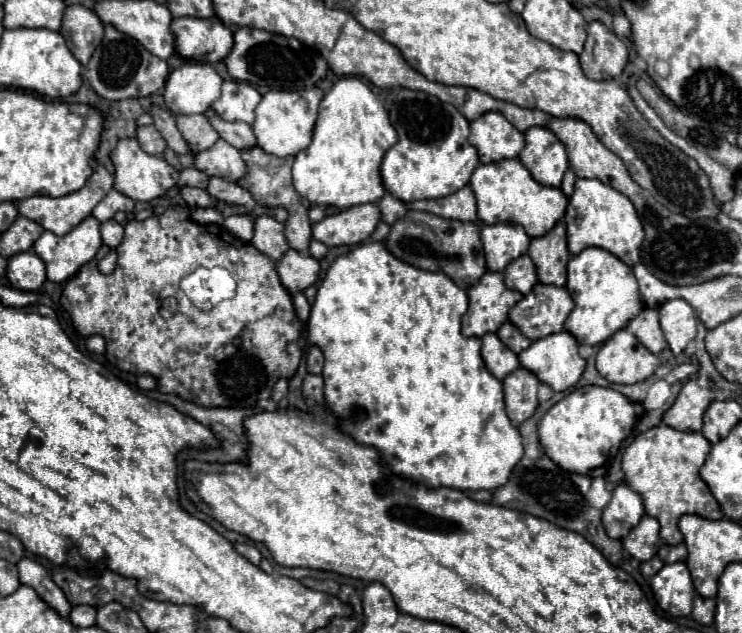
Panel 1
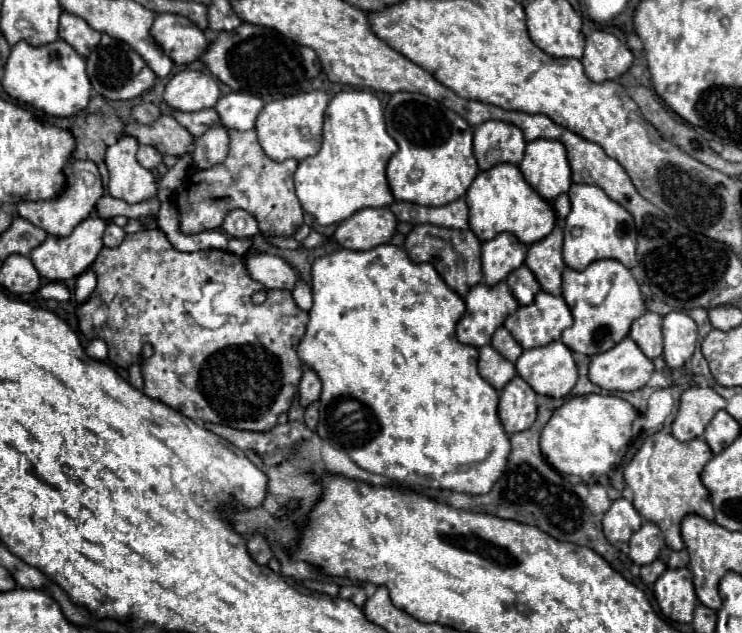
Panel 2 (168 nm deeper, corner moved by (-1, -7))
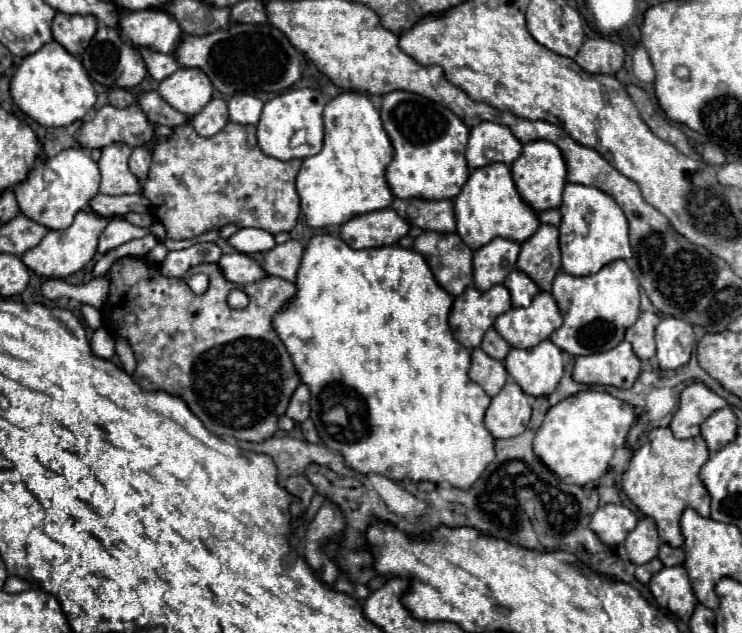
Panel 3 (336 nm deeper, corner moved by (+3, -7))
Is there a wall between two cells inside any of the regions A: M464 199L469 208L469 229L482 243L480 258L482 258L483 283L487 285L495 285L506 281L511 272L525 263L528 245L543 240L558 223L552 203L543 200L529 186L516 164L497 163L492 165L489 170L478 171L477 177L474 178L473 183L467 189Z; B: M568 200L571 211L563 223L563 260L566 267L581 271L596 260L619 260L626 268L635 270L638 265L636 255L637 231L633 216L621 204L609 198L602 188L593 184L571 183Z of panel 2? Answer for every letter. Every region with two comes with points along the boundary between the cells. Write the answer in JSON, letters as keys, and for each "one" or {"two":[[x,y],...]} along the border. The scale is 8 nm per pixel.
{"A":{"two":[[481,242],[490,239],[499,232],[507,231],[527,245]]},"B":"one"}

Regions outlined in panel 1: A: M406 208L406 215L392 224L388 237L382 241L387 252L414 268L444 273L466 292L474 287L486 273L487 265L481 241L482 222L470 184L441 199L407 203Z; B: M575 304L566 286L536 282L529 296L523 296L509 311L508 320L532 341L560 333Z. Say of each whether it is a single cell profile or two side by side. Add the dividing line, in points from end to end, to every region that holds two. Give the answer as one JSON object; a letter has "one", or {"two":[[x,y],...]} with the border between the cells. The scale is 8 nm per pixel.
{"A":{"two":[[408,209],[425,210],[445,218],[471,221],[480,225]]},"B":"one"}

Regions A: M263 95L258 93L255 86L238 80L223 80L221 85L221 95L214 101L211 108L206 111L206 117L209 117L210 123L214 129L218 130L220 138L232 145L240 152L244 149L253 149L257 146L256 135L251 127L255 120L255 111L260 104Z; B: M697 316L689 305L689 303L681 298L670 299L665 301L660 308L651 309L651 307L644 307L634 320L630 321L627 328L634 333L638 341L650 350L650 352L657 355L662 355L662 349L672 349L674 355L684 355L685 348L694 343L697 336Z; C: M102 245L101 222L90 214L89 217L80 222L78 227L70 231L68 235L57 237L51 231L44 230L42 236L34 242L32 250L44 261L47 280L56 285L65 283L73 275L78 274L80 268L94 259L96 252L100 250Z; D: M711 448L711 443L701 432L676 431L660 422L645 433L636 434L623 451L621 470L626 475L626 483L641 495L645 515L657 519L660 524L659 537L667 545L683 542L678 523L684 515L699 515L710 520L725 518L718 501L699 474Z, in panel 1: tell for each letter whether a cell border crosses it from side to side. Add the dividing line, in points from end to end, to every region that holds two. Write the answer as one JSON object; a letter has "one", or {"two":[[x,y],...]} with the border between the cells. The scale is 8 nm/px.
{"A":{"two":[[211,108],[217,116],[224,120],[240,120],[250,124]]},"B":{"two":[[657,309],[659,327],[668,348]]},"C":"one","D":"one"}

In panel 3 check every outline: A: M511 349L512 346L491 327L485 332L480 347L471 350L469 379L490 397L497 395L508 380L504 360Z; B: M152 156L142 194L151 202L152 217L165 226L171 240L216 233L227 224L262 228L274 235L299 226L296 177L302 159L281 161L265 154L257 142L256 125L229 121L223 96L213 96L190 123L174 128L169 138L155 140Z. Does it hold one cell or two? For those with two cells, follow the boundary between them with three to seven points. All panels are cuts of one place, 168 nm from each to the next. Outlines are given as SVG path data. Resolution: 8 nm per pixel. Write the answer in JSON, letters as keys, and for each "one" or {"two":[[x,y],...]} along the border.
{"A":{"two":[[480,347],[492,357],[503,362]]},"B":{"two":[[230,121],[210,137],[199,135],[193,129],[190,122]]}}

